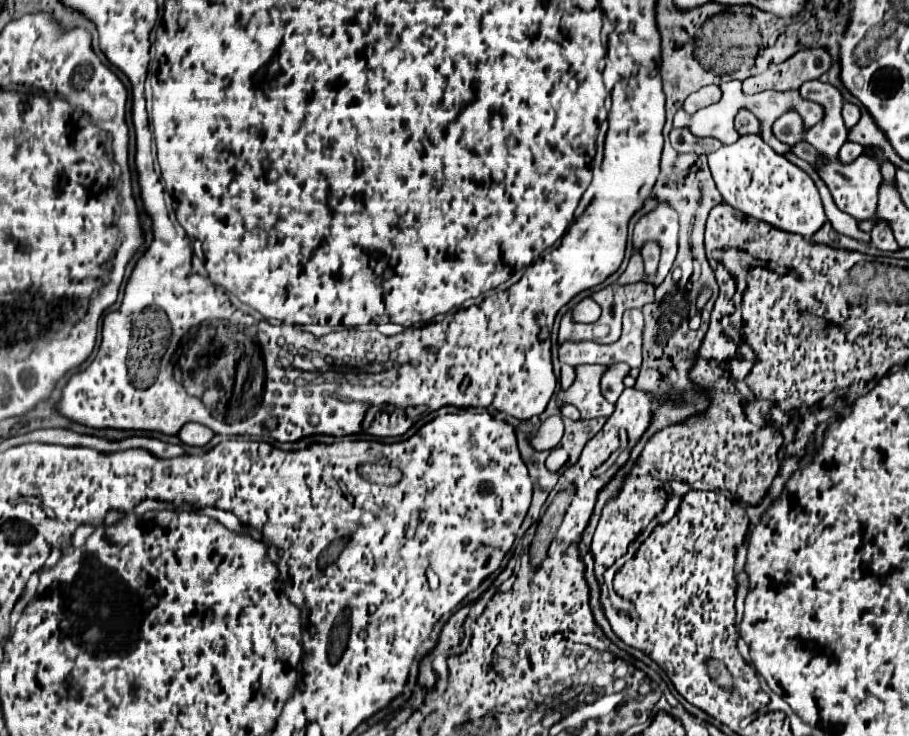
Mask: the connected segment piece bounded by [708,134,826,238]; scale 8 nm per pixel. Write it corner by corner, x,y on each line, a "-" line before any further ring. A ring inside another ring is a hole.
742,136
738,142
722,146
708,156
708,164
724,202
744,216
804,238
812,238
824,226
826,214
810,176
798,166
790,164
784,156
774,154
774,150
764,144
760,136

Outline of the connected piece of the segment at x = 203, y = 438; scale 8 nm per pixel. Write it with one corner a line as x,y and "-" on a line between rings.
190,422
188,426
184,426
184,428
180,430
178,438
180,438
184,444
188,444
188,446
198,446
198,448
202,448
202,446
206,446
206,444
214,438
214,432
212,432
210,428
206,428
206,426
200,426
200,424
196,424
196,422

